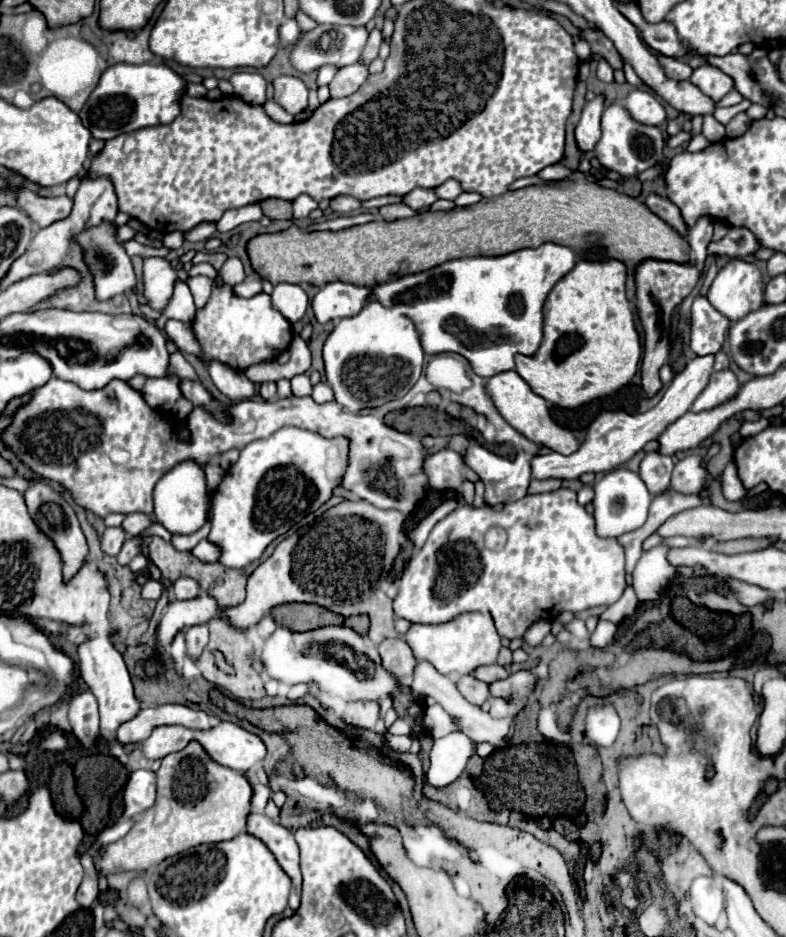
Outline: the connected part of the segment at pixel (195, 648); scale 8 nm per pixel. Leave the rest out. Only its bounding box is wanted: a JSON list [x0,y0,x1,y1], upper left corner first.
[186,624,208,658]

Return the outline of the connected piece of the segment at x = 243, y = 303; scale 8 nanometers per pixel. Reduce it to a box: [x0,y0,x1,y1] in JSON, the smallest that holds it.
[192,284,292,370]

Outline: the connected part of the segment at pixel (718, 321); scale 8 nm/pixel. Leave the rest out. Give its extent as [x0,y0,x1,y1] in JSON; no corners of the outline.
[690,296,730,356]

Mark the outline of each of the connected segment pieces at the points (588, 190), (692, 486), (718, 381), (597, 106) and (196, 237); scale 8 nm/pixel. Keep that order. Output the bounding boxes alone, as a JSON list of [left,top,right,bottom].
[[246,174,692,290],[670,456,706,494],[692,370,740,412],[576,96,602,152],[186,222,212,242]]

